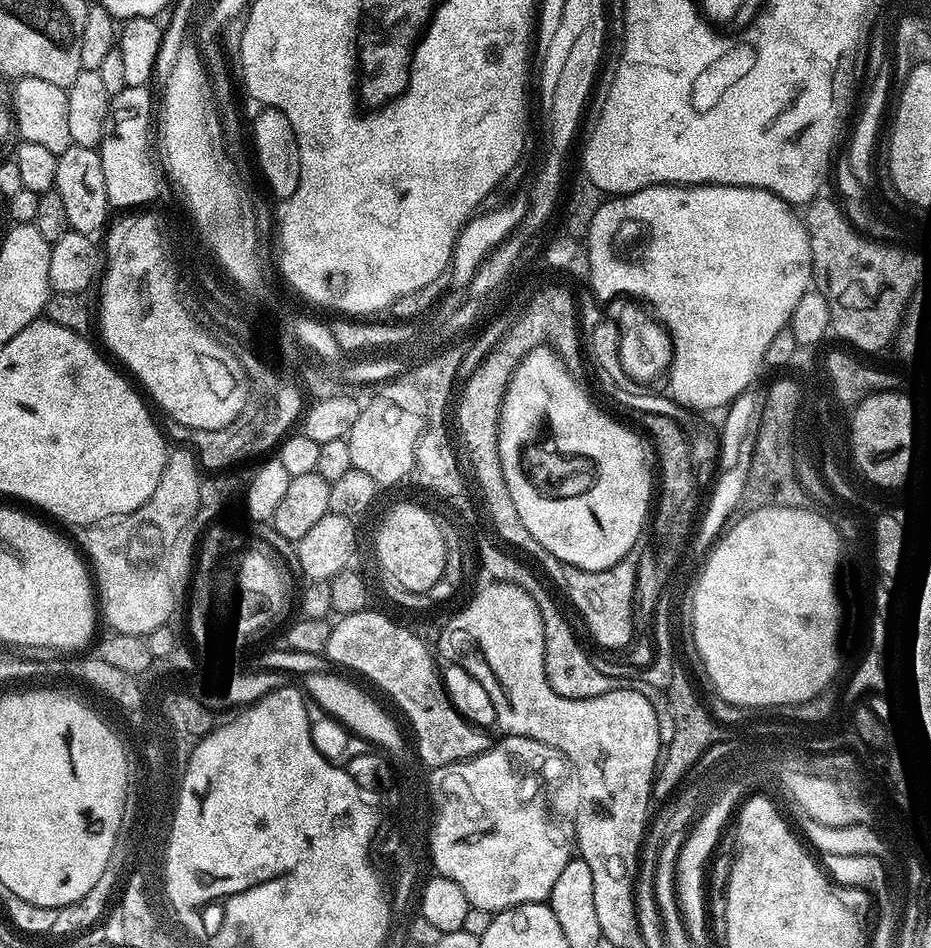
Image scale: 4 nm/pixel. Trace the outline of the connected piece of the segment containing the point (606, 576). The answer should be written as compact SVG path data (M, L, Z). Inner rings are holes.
M623 560L616 563L616 572L598 570L587 572L581 568L575 568L569 564L560 567L560 572L566 578L559 584L562 592L568 595L568 600L580 611L588 632L604 648L620 650L632 640L632 607L638 604L637 597L637 576L633 574L632 568L628 568ZM604 584L612 588L612 596L604 592Z

